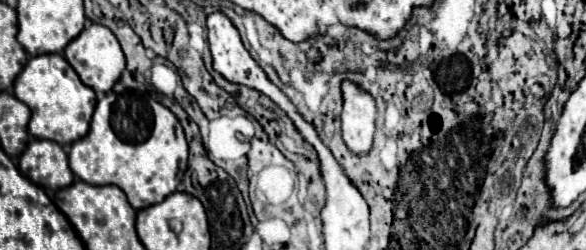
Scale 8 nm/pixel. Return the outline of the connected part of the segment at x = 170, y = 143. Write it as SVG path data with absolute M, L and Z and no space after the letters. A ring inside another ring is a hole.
M109 91L105 97L97 101L89 133L71 145L69 167L81 181L89 185L117 185L127 195L133 209L139 211L149 205L161 203L167 195L175 193L187 169L187 155L189 149L187 149L185 133L173 111L169 111L165 105L155 101L149 93L129 91L117 95Z

